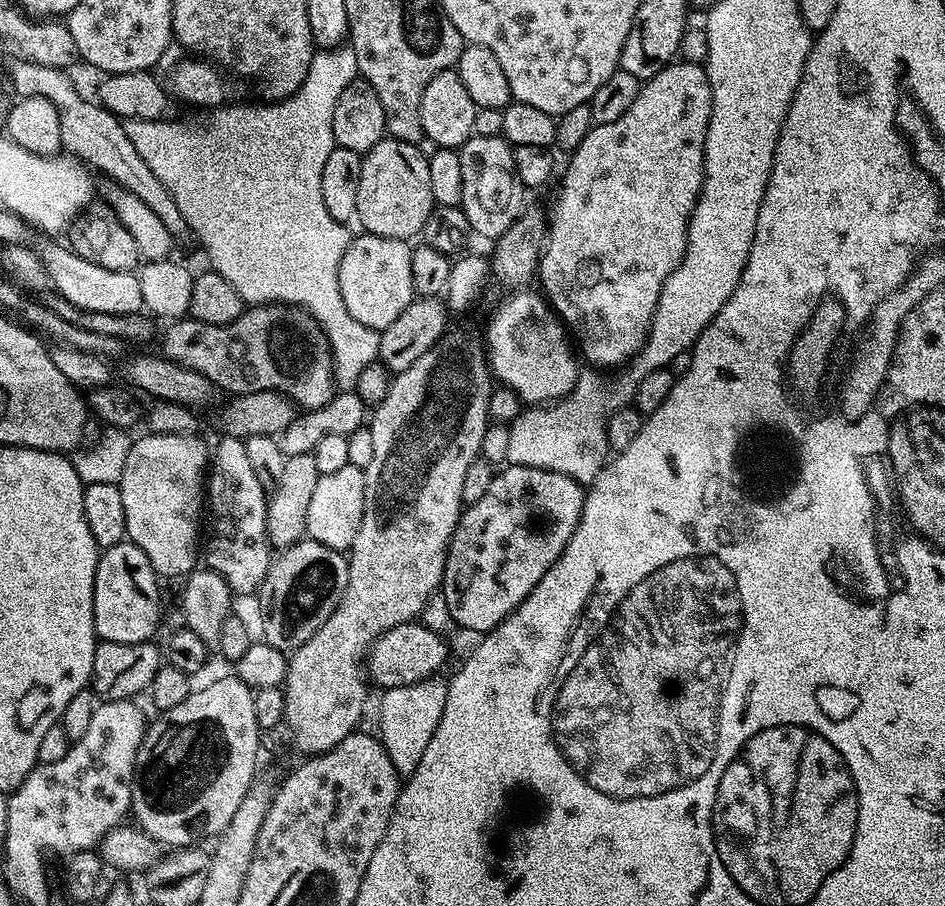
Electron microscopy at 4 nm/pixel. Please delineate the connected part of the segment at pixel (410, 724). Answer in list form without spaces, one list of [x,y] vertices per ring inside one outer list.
[[[433,678],[410,686],[389,688],[383,693],[378,739],[384,745],[390,762],[394,762],[396,771],[401,774],[411,774],[418,766],[418,762],[422,762],[426,745],[429,744],[430,738],[434,738],[438,718],[442,718],[442,710],[446,710],[448,680],[440,679]]]

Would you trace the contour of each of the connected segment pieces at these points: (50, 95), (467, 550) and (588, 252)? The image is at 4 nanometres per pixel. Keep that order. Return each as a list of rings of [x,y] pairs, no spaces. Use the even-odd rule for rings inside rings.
[[[30,61],[27,65],[16,68],[13,86],[16,87],[17,97],[38,95],[48,98],[57,107],[60,112],[61,142],[65,153],[76,157],[91,169],[97,168],[98,171],[105,172],[109,181],[120,185],[131,194],[136,194],[158,214],[158,218],[170,233],[179,234],[180,231],[185,231],[186,225],[182,210],[178,210],[178,202],[174,202],[174,198],[170,198],[170,190],[166,190],[166,186],[162,186],[158,178],[154,178],[150,166],[142,162],[138,150],[134,150],[134,142],[126,138],[126,130],[120,117],[115,116],[113,112],[107,112],[100,103],[93,102],[85,93],[76,90],[65,69],[51,68]]]
[[[514,464],[501,467],[493,475],[492,481],[490,482],[490,490],[486,490],[486,494],[482,494],[482,498],[478,498],[478,502],[467,505],[461,511],[460,520],[456,523],[456,529],[452,535],[452,541],[448,544],[448,557],[444,563],[442,595],[446,606],[449,607],[450,614],[453,616],[453,622],[456,626],[469,628],[472,632],[480,632],[479,634],[487,634],[492,629],[498,627],[528,597],[530,590],[534,590],[534,586],[538,586],[538,582],[542,582],[542,574],[546,574],[546,570],[550,570],[550,566],[554,566],[554,562],[558,562],[558,558],[566,550],[566,546],[570,542],[570,538],[582,518],[584,494],[585,489],[574,478],[570,478],[566,474],[542,470],[541,468],[527,468],[526,466]]]
[[[673,62],[673,63],[671,63],[671,64],[668,64],[668,65],[666,65],[666,66],[665,66],[665,67],[664,67],[664,68],[663,68],[663,69],[662,69],[662,70],[661,70],[661,72],[659,72],[659,73],[658,73],[658,74],[654,74],[654,78],[650,78],[650,79],[649,79],[649,80],[645,80],[645,81],[643,81],[643,83],[641,83],[641,85],[640,85],[640,93],[639,93],[639,94],[638,94],[638,98],[634,98],[634,103],[633,103],[633,104],[632,104],[632,105],[631,105],[631,106],[630,106],[630,110],[626,110],[626,114],[622,114],[622,118],[618,118],[618,122],[606,122],[606,123],[605,123],[605,124],[598,124],[598,125],[595,125],[595,126],[593,126],[593,127],[591,127],[591,128],[590,128],[590,130],[589,130],[589,132],[588,132],[588,133],[587,133],[587,134],[586,134],[586,136],[585,136],[585,138],[584,138],[584,139],[582,139],[582,142],[581,142],[581,144],[580,144],[580,145],[578,145],[578,147],[577,147],[577,148],[575,148],[575,151],[573,151],[573,152],[572,152],[572,153],[571,153],[571,156],[570,156],[570,158],[572,158],[572,161],[570,161],[570,162],[569,162],[569,164],[568,164],[568,169],[566,169],[566,170],[565,170],[565,172],[564,172],[564,185],[562,185],[562,186],[561,186],[561,188],[560,188],[560,193],[558,193],[558,194],[557,194],[557,196],[556,196],[556,205],[554,205],[554,206],[553,206],[553,208],[552,208],[552,216],[551,216],[551,212],[550,212],[550,219],[549,219],[549,220],[548,220],[548,221],[547,221],[547,224],[546,224],[546,247],[545,247],[545,249],[544,249],[544,251],[543,251],[543,252],[541,252],[541,254],[540,254],[540,271],[539,271],[539,273],[538,273],[538,284],[541,284],[541,286],[540,286],[540,285],[539,285],[539,287],[540,287],[540,288],[541,288],[541,289],[542,289],[542,292],[543,292],[543,295],[544,295],[544,296],[545,296],[545,297],[546,297],[546,299],[547,299],[547,301],[548,301],[548,303],[549,303],[549,305],[550,305],[550,307],[551,307],[551,309],[552,309],[552,311],[553,311],[553,312],[555,312],[555,313],[556,313],[556,315],[557,315],[557,316],[559,316],[559,317],[560,317],[560,319],[561,319],[561,321],[563,321],[563,323],[564,323],[564,324],[565,324],[565,325],[567,325],[567,327],[568,327],[568,328],[569,328],[569,329],[571,329],[571,331],[572,331],[572,332],[573,332],[573,333],[574,333],[574,340],[575,340],[575,343],[576,343],[576,344],[577,344],[577,345],[578,345],[578,348],[579,348],[579,351],[580,351],[580,352],[581,352],[581,353],[582,353],[582,356],[583,356],[583,352],[582,352],[582,351],[584,351],[584,356],[585,356],[585,358],[586,358],[586,359],[588,359],[588,360],[589,360],[589,362],[590,362],[590,363],[592,363],[592,364],[589,364],[589,365],[591,365],[591,367],[592,367],[592,368],[593,368],[593,369],[596,369],[596,370],[605,370],[605,369],[604,369],[604,368],[616,368],[616,367],[618,367],[618,368],[617,368],[617,369],[619,369],[619,368],[620,368],[620,367],[621,367],[621,366],[624,366],[624,365],[627,365],[627,364],[628,364],[628,363],[629,363],[629,361],[631,361],[631,359],[632,359],[632,357],[633,357],[633,356],[635,356],[635,355],[636,355],[636,353],[637,353],[637,352],[639,352],[639,351],[640,351],[640,349],[641,349],[641,348],[643,348],[643,346],[644,346],[644,341],[645,341],[645,340],[647,340],[647,338],[648,338],[648,328],[649,328],[649,326],[650,326],[650,325],[652,325],[652,315],[653,315],[653,314],[654,314],[654,310],[655,310],[655,309],[656,309],[656,307],[657,307],[657,306],[658,306],[658,298],[659,298],[659,297],[660,297],[660,295],[661,295],[661,294],[662,294],[662,286],[663,286],[663,285],[664,285],[664,283],[665,283],[665,282],[666,282],[666,278],[670,278],[670,274],[674,274],[674,270],[675,270],[675,269],[676,269],[676,267],[678,267],[678,265],[680,265],[680,263],[681,263],[681,262],[682,262],[682,258],[683,258],[683,257],[684,257],[684,251],[685,251],[685,250],[687,250],[687,249],[688,249],[688,220],[689,220],[689,219],[690,219],[690,218],[691,218],[691,216],[692,216],[692,211],[693,211],[693,210],[694,210],[694,206],[695,206],[695,205],[696,205],[696,203],[697,203],[697,202],[698,202],[698,198],[699,198],[699,197],[700,197],[700,191],[701,191],[701,190],[702,190],[702,186],[703,186],[703,185],[704,185],[704,147],[705,147],[705,146],[706,146],[706,130],[707,130],[707,129],[708,129],[708,123],[709,123],[709,122],[710,122],[710,114],[711,114],[711,113],[712,113],[712,91],[711,91],[711,90],[710,90],[710,82],[709,82],[709,81],[708,81],[708,73],[707,73],[707,71],[706,71],[706,68],[705,68],[705,65],[704,65],[704,64],[703,64],[703,63],[698,63],[698,64],[689,64],[689,63],[685,63],[685,62]]]

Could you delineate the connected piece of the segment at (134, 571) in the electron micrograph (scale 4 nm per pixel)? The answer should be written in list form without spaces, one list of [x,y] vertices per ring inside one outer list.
[[[131,542],[103,549],[94,578],[94,626],[100,640],[144,644],[160,624],[160,588],[150,558]]]

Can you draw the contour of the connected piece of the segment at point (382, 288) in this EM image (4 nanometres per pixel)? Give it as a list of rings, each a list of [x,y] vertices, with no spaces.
[[[361,231],[360,236],[353,235],[348,241],[346,254],[342,254],[342,262],[338,266],[338,290],[342,290],[342,302],[346,302],[346,310],[362,326],[370,326],[383,330],[410,306],[414,298],[414,278],[410,278],[410,254],[413,245],[407,240],[398,238],[382,238],[378,234]]]

